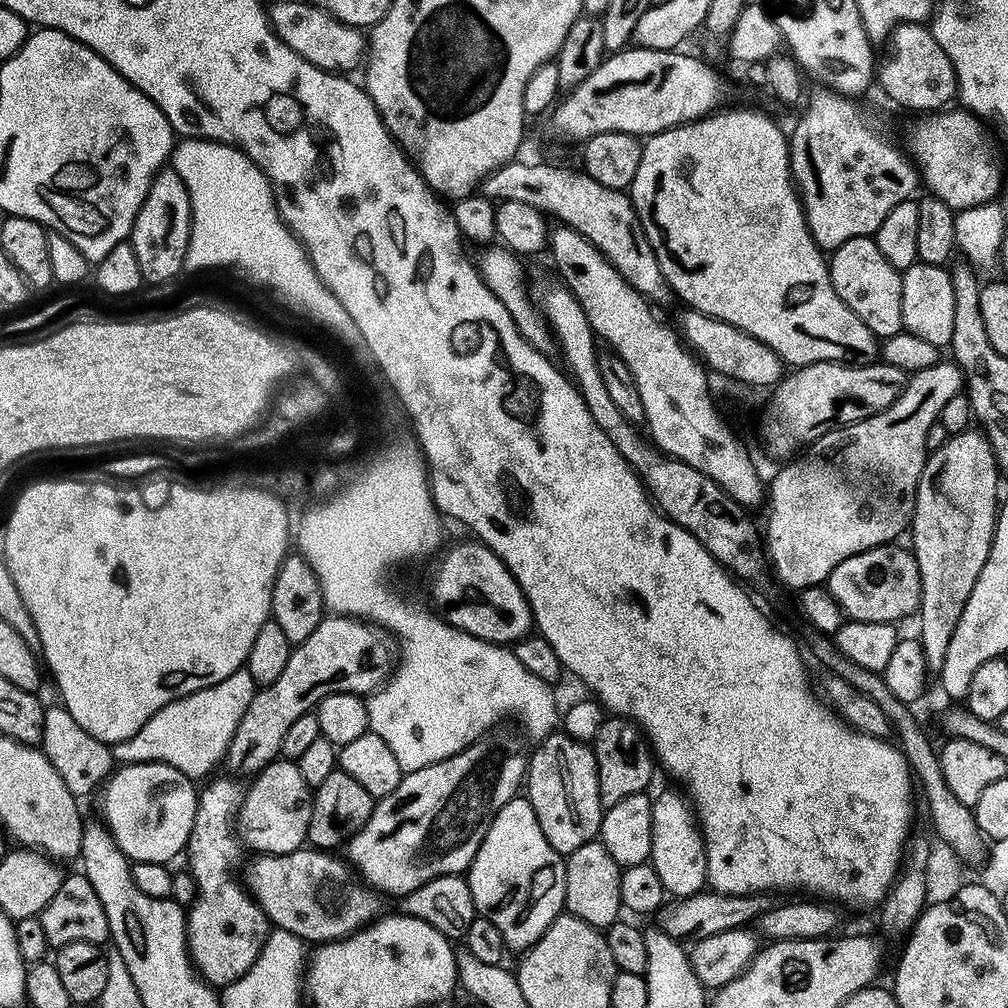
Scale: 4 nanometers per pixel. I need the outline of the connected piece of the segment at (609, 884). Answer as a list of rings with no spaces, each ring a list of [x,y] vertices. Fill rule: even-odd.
[[[599,839],[586,842],[586,846],[578,846],[565,859],[564,873],[566,874],[566,894],[564,906],[569,916],[582,918],[595,928],[606,930],[611,924],[617,923],[622,916],[620,902],[620,874],[621,866],[610,858],[606,846],[602,846]]]

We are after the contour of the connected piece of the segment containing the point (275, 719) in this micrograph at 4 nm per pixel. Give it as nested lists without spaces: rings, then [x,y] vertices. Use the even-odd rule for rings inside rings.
[[[325,615],[318,626],[309,627],[308,637],[293,647],[286,666],[274,682],[263,685],[246,706],[238,730],[222,764],[236,776],[258,774],[280,756],[282,738],[293,722],[311,712],[330,694],[354,694],[364,698],[377,691],[394,671],[394,640],[389,633],[354,616]]]

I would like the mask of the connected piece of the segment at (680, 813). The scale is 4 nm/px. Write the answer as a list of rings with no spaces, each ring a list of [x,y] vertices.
[[[679,791],[676,792],[664,792],[660,797],[657,795],[652,802],[652,855],[650,863],[654,866],[654,870],[658,870],[658,878],[662,878],[665,893],[672,898],[696,894],[705,887],[708,878],[704,837],[700,835],[700,825],[689,801]]]

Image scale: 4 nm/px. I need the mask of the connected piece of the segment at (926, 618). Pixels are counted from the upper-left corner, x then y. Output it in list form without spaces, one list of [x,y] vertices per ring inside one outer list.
[[[967,428],[947,437],[946,440],[942,447],[936,451],[933,449],[927,455],[917,482],[914,514],[910,525],[910,535],[912,534],[910,548],[921,578],[918,639],[923,648],[927,668],[932,674],[938,674],[945,664],[946,649],[950,638],[953,637],[954,627],[957,626],[966,600],[974,588],[974,582],[977,581],[978,574],[981,573],[986,564],[986,558],[989,557],[1000,505],[998,498],[1000,471],[987,437],[977,429]]]

